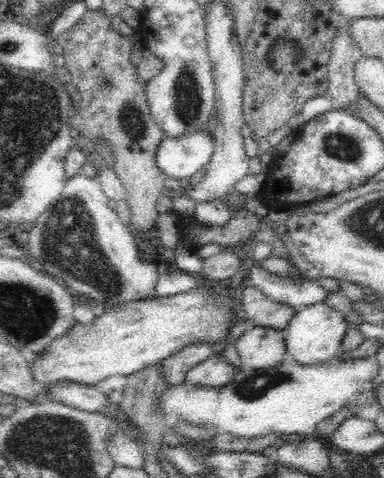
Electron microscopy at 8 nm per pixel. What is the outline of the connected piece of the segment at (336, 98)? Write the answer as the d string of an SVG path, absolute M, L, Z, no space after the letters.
M341 18L340 26L336 30L336 36L332 40L331 58L328 64L329 87L327 93L332 97L333 104L340 104L340 106L343 106L342 110L344 111L348 111L350 104L359 97L359 88L354 76L354 66L364 57L362 49L354 42L352 35L349 33L349 24L353 20L354 18Z

